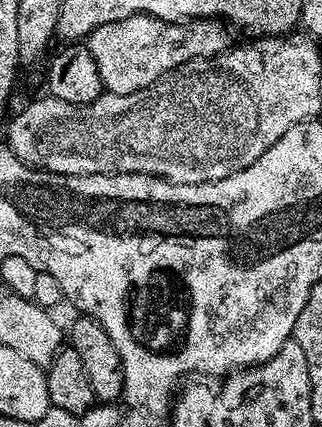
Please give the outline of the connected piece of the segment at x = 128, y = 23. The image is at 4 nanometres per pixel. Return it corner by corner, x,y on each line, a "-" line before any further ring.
131,16
98,26
86,37
86,47
94,54
94,62
98,62
104,92
134,94
134,90
157,84
186,62
227,52
230,47
227,30
216,18
173,22
153,16

